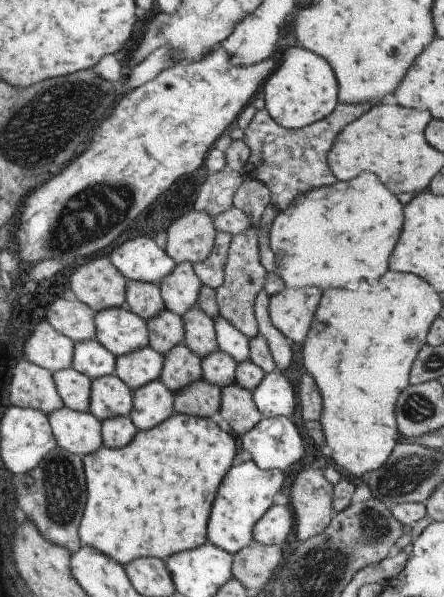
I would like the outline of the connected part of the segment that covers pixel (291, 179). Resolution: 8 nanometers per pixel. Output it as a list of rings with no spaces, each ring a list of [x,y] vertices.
[[[338,103],[324,119],[298,129],[284,129],[271,119],[264,108],[257,110],[253,119],[249,121],[249,125],[243,129],[241,141],[250,150],[250,155],[243,163],[240,174],[265,183],[265,187],[270,192],[271,207],[281,212],[289,207],[299,195],[336,183],[327,165],[329,149],[333,147],[333,141],[339,131],[370,108],[371,105]]]

